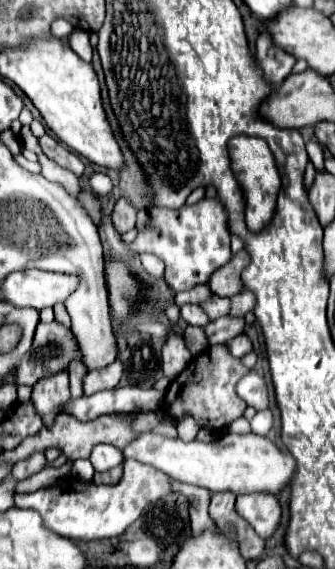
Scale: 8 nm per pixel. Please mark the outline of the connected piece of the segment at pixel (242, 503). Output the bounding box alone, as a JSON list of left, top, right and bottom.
[237,493,281,539]

